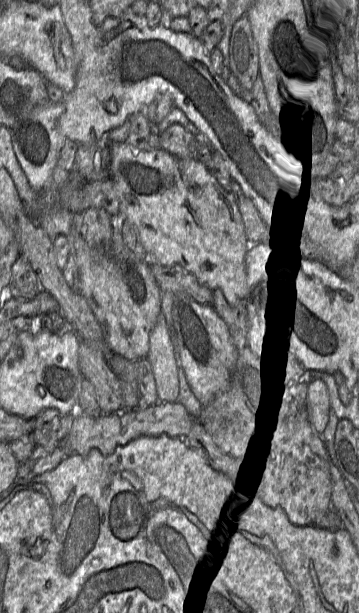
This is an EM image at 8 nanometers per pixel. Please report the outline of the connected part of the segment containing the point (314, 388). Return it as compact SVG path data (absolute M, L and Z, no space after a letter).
M320 378L308 384L306 411L311 426L318 434L322 434L329 420L330 397L325 382Z

